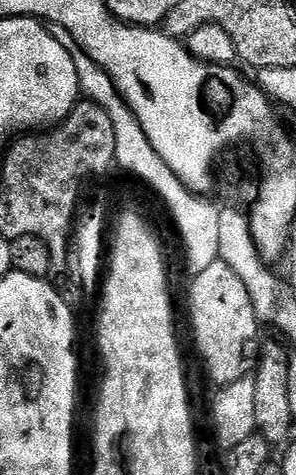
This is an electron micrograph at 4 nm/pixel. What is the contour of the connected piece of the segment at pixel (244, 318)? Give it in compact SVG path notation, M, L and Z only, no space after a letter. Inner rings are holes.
M223 260L201 271L191 285L191 325L195 328L195 345L207 364L207 373L222 387L248 376L253 369L251 340L258 335L261 323L253 311L249 292L236 271Z

